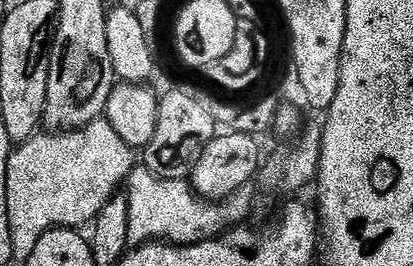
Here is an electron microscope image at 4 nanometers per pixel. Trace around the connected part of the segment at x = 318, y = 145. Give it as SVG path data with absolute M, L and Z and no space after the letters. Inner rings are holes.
M310 125L303 126L302 130L298 132L296 138L293 141L287 142L290 143L287 147L282 148L271 160L270 158L263 162L257 176L256 176L256 184L258 183L258 187L254 187L255 184L253 182L245 183L236 193L232 193L228 196L227 199L219 199L217 201L211 201L208 199L202 198L201 195L198 194L197 191L194 190L193 186L187 180L184 179L169 179L168 177L160 177L156 173L152 173L147 167L144 165L135 166L133 171L131 171L130 176L126 179L124 184L124 194L128 201L128 243L131 248L142 247L145 243L157 243L159 241L163 243L173 243L175 245L185 245L188 243L203 243L204 241L208 241L209 239L217 239L220 235L225 235L227 231L234 230L235 227L241 227L243 224L247 222L246 219L250 214L254 211L254 206L258 203L258 198L261 197L262 191L266 195L290 195L286 197L294 197L297 191L302 191L306 186L313 184L318 177L318 166L320 165L320 153L322 152L322 129L321 126L315 125L315 127L310 127Z

